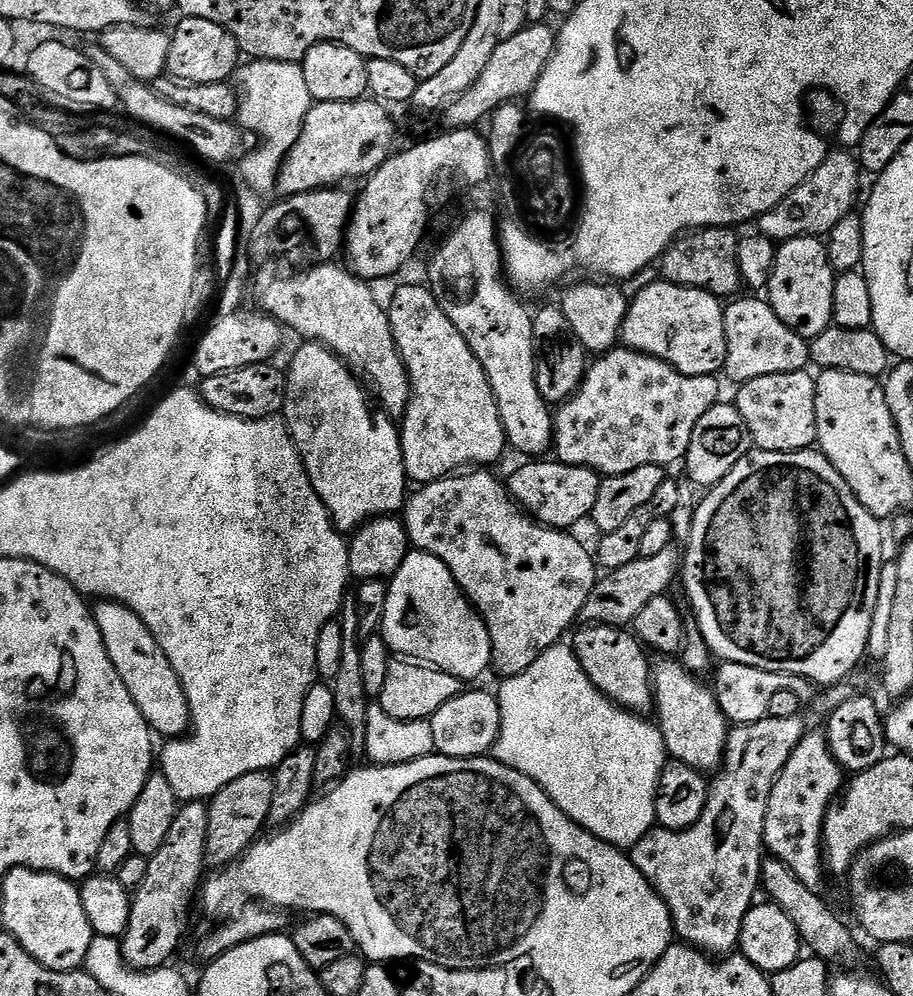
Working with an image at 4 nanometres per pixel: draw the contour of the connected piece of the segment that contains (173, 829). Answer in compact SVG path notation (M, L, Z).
M184 802L176 809L176 817L166 833L166 842L158 854L147 857L146 876L142 884L131 893L132 909L128 925L120 940L124 961L140 972L165 967L180 948L184 926L188 922L188 907L192 904L192 891L201 887L206 876L206 830L210 826L208 804Z

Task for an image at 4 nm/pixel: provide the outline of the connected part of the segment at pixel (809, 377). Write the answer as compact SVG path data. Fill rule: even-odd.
M811 371L766 374L739 385L734 403L761 452L802 452L816 444L816 376Z

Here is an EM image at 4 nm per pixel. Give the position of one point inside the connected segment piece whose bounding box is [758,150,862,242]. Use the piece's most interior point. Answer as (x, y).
(813, 209)

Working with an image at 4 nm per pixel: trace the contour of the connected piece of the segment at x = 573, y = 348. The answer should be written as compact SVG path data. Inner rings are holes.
M558 306L535 309L532 329L532 345L536 355L534 378L538 382L538 394L542 394L549 406L559 406L564 401L572 399L572 395L579 390L584 375L588 373L589 353L584 351L582 342L578 342L570 322L566 322L566 314Z

